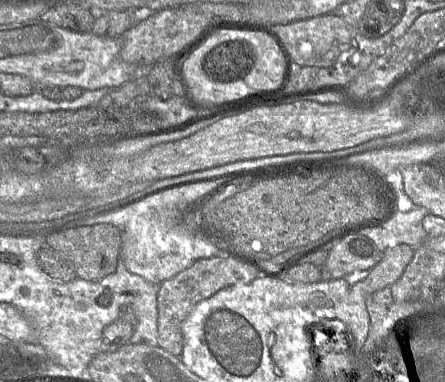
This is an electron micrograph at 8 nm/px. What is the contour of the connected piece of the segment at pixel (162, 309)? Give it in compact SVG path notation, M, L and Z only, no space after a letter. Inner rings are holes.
M223 255L199 259L174 277L163 281L157 292L158 346L179 357L182 352L182 324L193 308L221 289L232 285L245 285L257 277L253 266Z

